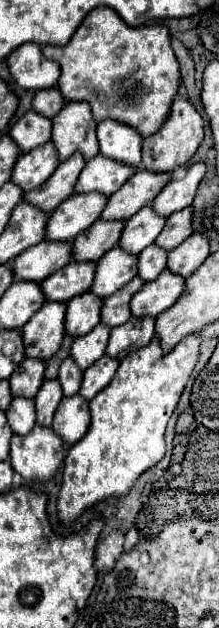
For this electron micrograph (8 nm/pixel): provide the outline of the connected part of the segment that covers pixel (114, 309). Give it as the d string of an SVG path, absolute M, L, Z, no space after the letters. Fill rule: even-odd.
M134 277L128 285L124 285L122 289L118 289L114 295L104 299L102 305L102 323L108 327L118 327L122 323L126 323L132 313L130 313L130 299L134 297L134 293L138 293L142 289L144 281Z

